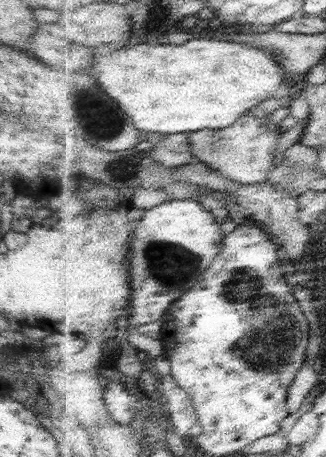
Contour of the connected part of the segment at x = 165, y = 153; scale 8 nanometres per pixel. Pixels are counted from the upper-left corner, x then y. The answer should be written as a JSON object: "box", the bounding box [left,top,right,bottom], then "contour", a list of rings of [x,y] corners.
{"box":[149,132,198,167],"contour":[[[189,132],[163,134],[151,151],[149,159],[170,167],[180,167],[198,161],[191,150],[189,134]]]}

